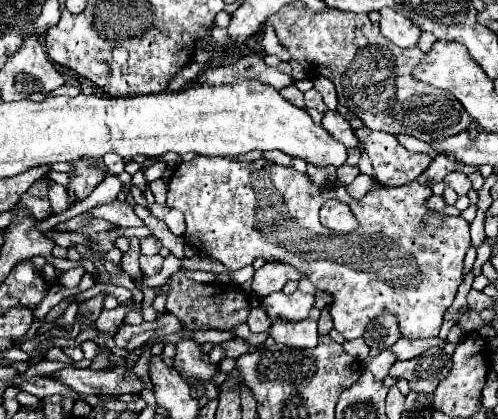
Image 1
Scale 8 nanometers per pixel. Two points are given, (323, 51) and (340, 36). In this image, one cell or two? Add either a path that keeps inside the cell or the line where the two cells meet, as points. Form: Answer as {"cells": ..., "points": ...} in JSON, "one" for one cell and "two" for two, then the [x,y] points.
{"cells":"one","points":[[329,50]]}

